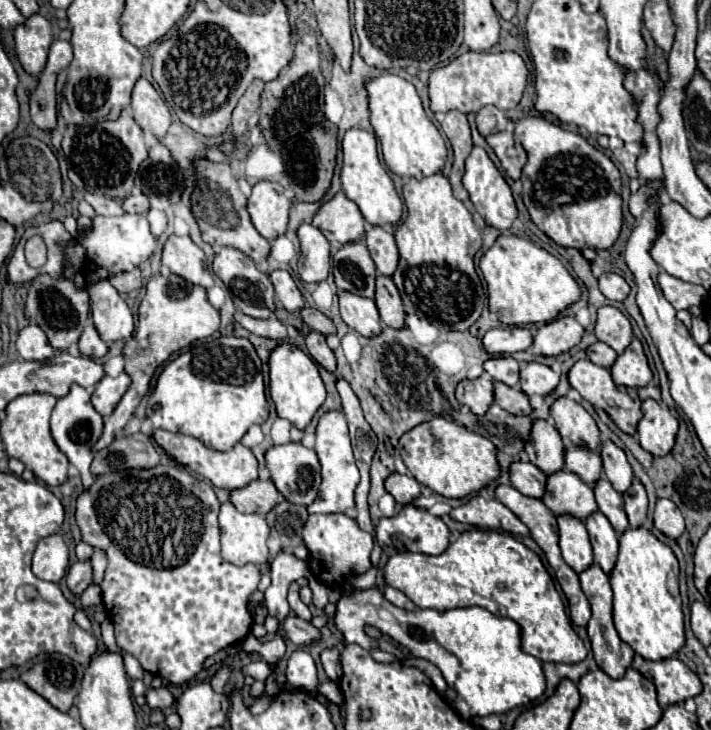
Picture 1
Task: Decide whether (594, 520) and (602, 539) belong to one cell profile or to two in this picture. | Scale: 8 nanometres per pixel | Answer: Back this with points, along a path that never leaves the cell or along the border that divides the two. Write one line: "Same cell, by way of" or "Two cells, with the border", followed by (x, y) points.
Same cell, by way of (595, 530)

